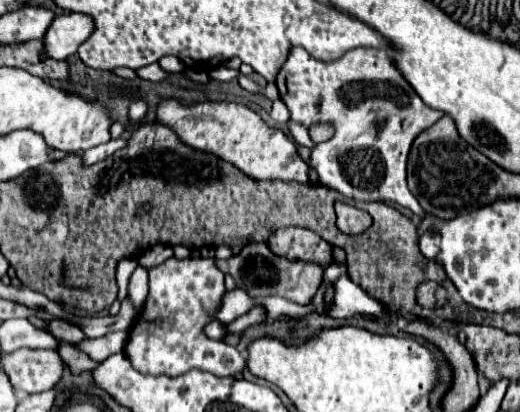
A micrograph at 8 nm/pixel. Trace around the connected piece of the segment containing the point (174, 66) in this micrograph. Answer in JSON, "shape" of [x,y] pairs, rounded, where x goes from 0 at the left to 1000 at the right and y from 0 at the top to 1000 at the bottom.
{"shape":[[[315,136],[304,155],[323,175],[350,175],[354,170],[354,150],[346,150],[342,141],[331,141],[331,136]]]}

